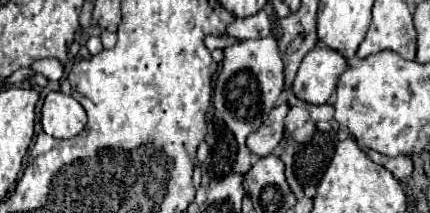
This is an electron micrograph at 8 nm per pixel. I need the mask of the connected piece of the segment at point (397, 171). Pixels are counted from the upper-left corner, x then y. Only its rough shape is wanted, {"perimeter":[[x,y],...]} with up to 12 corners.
{"perimeter":[[372,149],[364,153],[386,167],[396,179],[412,173],[412,161],[406,155],[384,157]]}

